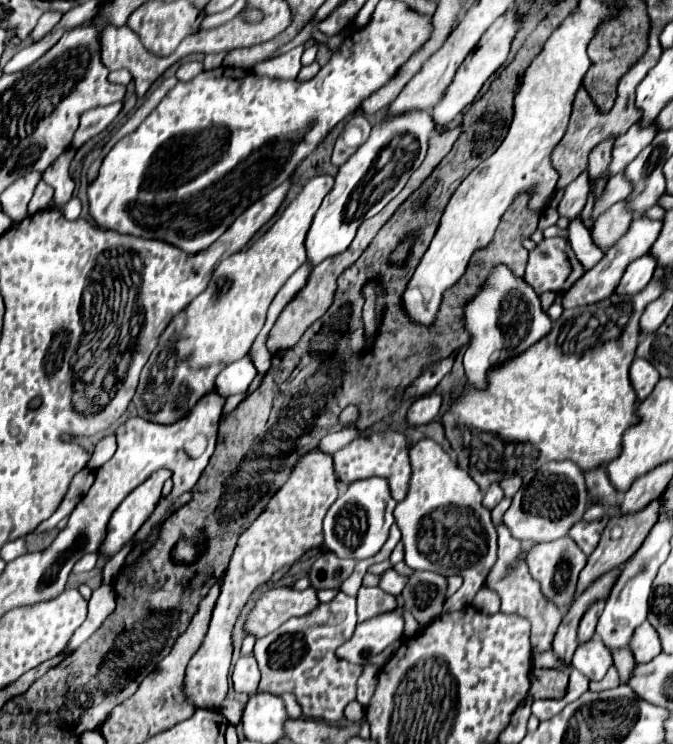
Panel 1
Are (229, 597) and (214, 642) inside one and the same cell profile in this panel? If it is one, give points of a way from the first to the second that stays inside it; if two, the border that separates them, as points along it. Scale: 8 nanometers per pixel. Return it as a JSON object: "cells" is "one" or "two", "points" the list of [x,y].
{"cells":"one","points":[[222,612]]}

